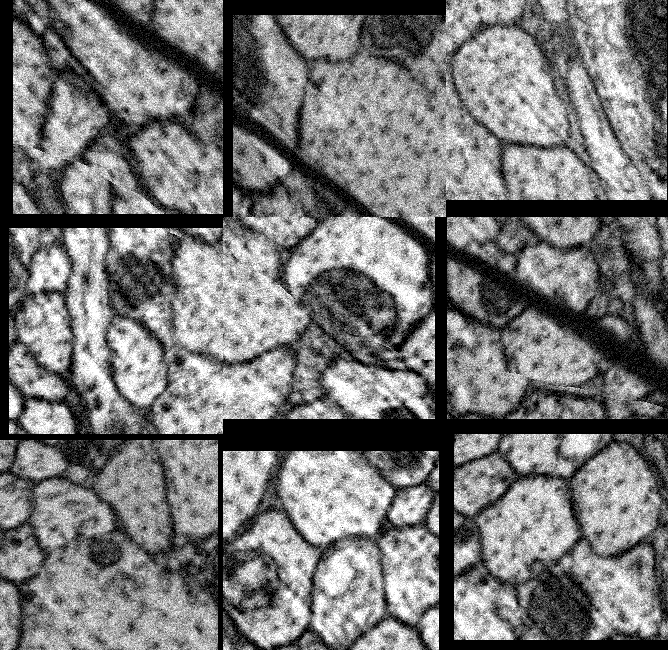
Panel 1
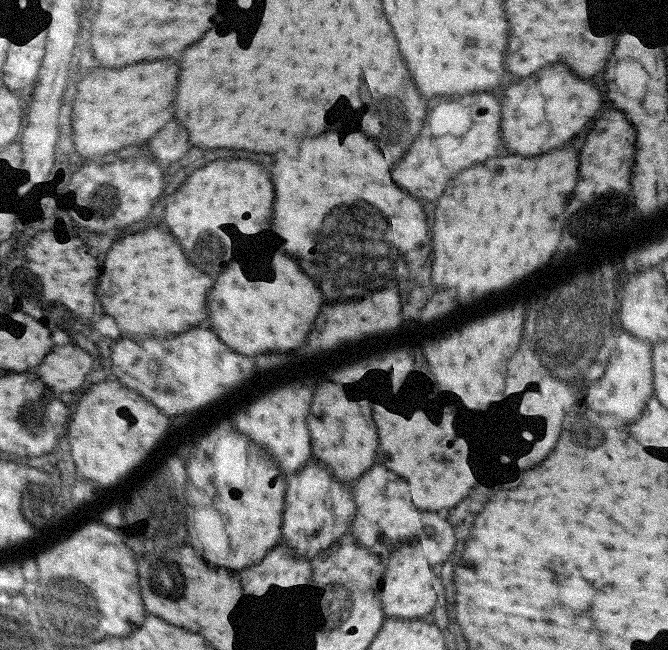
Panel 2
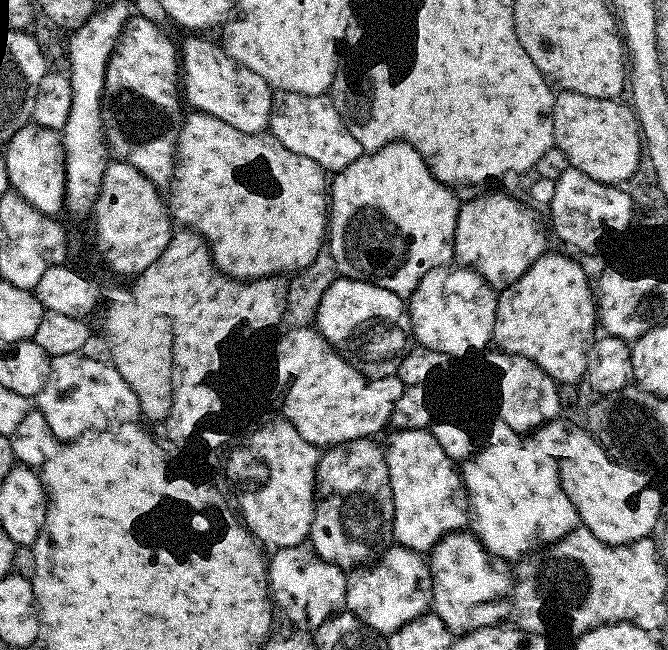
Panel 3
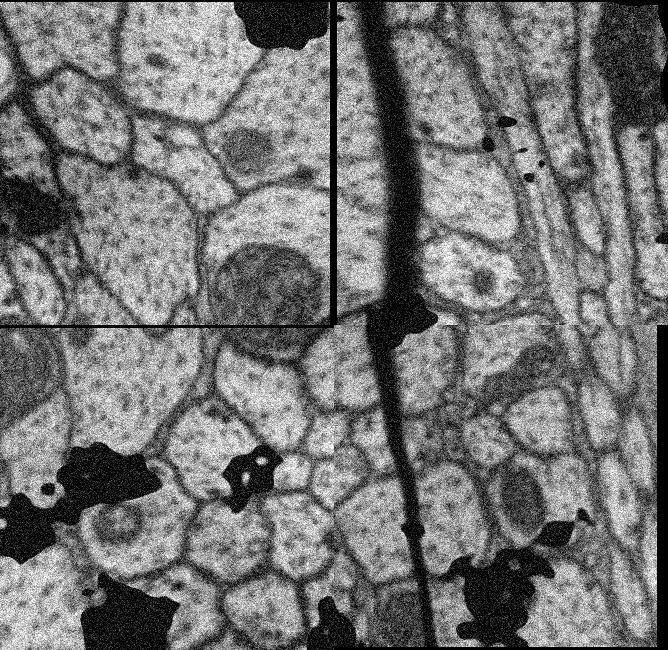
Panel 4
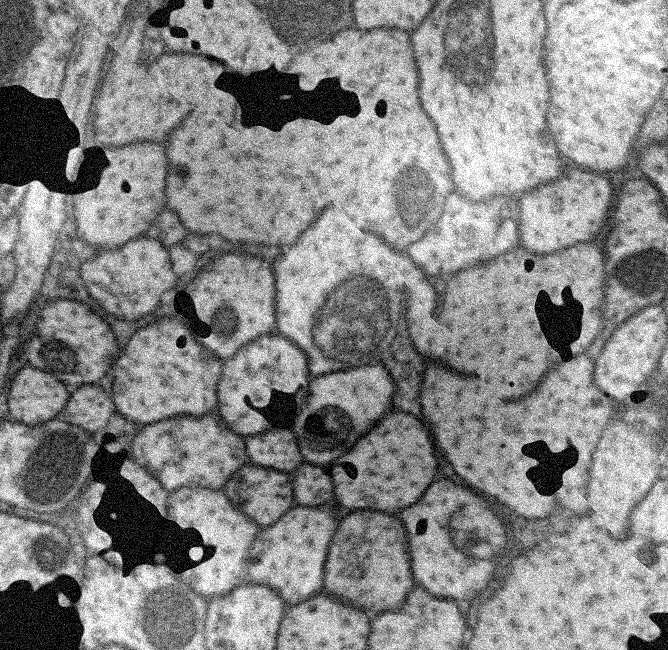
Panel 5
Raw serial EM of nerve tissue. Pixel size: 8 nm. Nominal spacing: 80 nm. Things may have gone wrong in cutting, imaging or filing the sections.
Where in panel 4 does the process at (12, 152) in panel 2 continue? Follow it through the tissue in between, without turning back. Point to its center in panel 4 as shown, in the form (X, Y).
(592, 268)

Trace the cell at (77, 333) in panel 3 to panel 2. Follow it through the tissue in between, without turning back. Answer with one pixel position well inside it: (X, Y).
(646, 310)

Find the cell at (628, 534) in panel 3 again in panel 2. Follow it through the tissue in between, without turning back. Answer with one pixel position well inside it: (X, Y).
(115, 440)

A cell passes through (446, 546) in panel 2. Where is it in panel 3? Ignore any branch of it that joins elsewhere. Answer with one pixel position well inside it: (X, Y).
(309, 592)

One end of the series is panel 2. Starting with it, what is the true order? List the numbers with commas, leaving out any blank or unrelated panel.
2, 4, 1, 5, 3

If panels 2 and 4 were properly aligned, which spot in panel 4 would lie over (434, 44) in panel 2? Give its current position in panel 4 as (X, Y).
(199, 71)

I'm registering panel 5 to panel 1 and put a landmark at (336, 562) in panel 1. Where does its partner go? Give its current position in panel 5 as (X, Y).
(383, 520)

